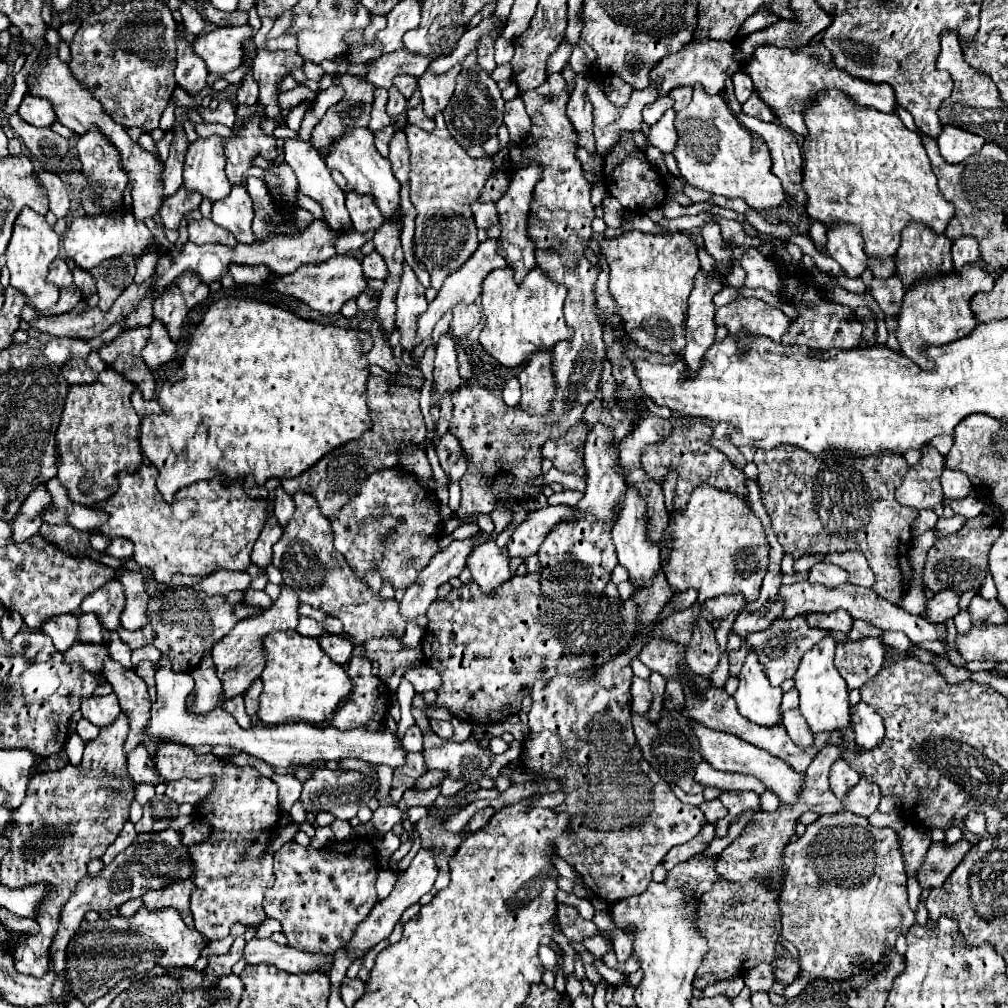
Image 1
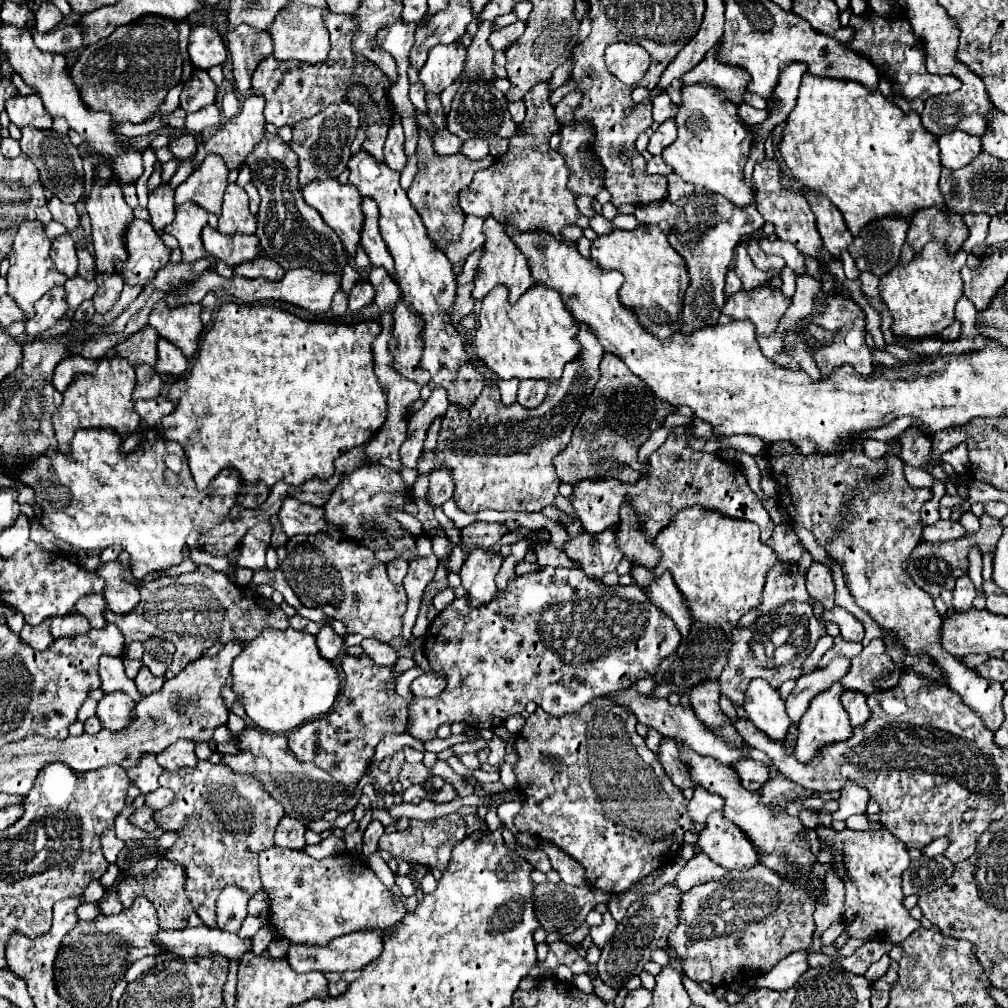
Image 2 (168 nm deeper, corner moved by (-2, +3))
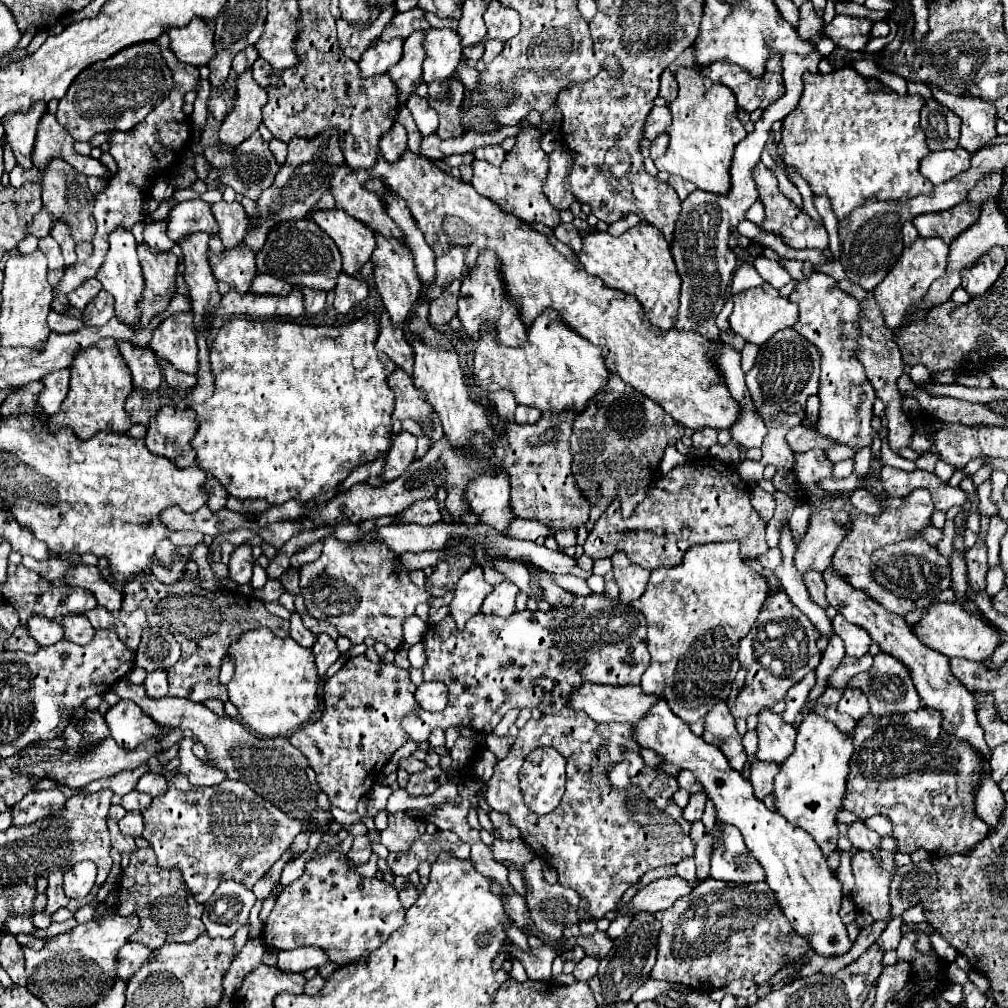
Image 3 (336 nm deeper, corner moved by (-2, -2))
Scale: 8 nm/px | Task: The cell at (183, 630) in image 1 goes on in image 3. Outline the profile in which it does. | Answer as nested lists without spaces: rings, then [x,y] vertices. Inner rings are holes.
[[[191,563],[187,569],[187,575],[173,585],[159,583],[151,573],[139,573],[123,585],[123,603],[119,611],[107,611],[97,605],[93,611],[85,613],[85,617],[95,629],[113,627],[119,639],[133,651],[139,645],[141,629],[147,629],[149,625],[169,629],[177,637],[177,643],[181,643],[183,651],[179,663],[173,665],[173,671],[169,669],[169,695],[189,697],[199,703],[207,699],[225,699],[225,685],[219,681],[219,671],[229,643],[255,627],[269,627],[279,637],[289,637],[289,621],[271,615],[259,599],[239,593],[209,593],[199,589],[191,579],[197,567]]]

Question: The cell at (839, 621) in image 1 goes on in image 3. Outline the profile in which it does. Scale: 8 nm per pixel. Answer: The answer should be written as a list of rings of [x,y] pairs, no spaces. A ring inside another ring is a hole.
[[[837,615],[833,619],[833,629],[843,639],[847,655],[851,655],[851,657],[863,657],[873,643],[869,633],[865,633],[865,629],[845,621],[845,617],[841,617],[841,615]]]

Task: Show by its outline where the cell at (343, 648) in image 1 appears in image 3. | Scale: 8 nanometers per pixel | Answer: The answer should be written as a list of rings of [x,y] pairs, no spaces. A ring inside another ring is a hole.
[[[325,633],[317,635],[317,641],[311,647],[311,653],[315,657],[315,667],[317,667],[317,675],[319,677],[341,657],[341,653],[337,651],[335,641],[329,635],[325,635]]]

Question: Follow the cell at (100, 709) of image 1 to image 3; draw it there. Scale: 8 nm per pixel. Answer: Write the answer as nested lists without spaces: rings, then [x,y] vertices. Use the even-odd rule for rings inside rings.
[[[119,701],[105,715],[111,737],[123,749],[135,749],[149,739],[161,741],[161,727],[133,701]]]

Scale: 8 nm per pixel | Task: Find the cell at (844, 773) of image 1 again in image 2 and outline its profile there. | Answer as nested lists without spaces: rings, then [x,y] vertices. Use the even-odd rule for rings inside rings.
[[[847,780],[841,788],[839,810],[833,814],[833,820],[847,820],[851,814],[865,814],[869,802],[869,790],[853,780]]]

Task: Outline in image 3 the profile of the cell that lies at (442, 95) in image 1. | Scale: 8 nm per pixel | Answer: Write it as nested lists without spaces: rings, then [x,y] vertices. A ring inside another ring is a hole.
[[[431,27],[423,39],[425,61],[423,61],[423,81],[439,81],[441,77],[451,77],[455,67],[459,65],[461,53],[461,39],[449,27],[435,29]]]

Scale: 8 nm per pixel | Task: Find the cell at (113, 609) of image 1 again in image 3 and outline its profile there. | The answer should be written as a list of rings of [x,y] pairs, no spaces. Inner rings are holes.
[[[69,615],[63,621],[63,639],[77,643],[77,645],[87,645],[93,639],[95,629],[89,625],[89,619],[85,615]]]

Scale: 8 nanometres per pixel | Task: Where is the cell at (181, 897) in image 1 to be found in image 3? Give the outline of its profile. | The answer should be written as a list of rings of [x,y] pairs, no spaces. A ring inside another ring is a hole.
[[[137,849],[131,855],[129,865],[125,867],[121,881],[117,885],[119,895],[119,907],[117,913],[121,915],[137,915],[141,927],[137,933],[129,937],[129,941],[141,943],[149,949],[159,949],[165,943],[189,943],[199,937],[199,933],[205,931],[205,925],[201,921],[203,905],[199,905],[193,895],[189,893],[181,873],[177,869],[161,869],[157,865],[157,859],[153,857],[151,849]]]

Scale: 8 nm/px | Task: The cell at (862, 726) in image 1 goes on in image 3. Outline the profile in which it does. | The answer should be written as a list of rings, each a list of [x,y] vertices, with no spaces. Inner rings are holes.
[[[847,687],[841,701],[837,703],[837,711],[839,713],[847,713],[851,715],[853,719],[861,719],[869,713],[869,703],[867,703],[867,697],[861,689],[853,689],[853,687]]]

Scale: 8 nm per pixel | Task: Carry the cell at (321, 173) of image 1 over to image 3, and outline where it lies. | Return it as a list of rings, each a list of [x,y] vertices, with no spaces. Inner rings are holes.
[[[339,209],[315,211],[313,221],[335,241],[343,257],[343,271],[347,275],[357,275],[359,269],[371,261],[371,255],[377,247],[375,233],[365,229],[365,225],[353,221],[347,213]]]

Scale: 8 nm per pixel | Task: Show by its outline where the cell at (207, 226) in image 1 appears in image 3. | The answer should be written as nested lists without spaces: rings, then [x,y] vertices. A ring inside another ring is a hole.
[[[237,245],[231,251],[225,251],[223,257],[211,255],[211,259],[213,259],[211,273],[217,281],[225,281],[239,293],[249,291],[251,281],[257,275],[253,253],[245,253],[245,249],[241,249],[241,245]]]

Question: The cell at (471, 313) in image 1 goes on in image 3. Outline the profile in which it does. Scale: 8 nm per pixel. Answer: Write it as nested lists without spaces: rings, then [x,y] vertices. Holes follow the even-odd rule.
[[[453,281],[453,283],[445,289],[445,293],[443,293],[437,301],[433,301],[433,303],[429,305],[429,323],[431,323],[431,325],[435,325],[435,327],[445,325],[445,323],[449,323],[451,317],[457,315],[459,285],[461,285],[461,281]]]

